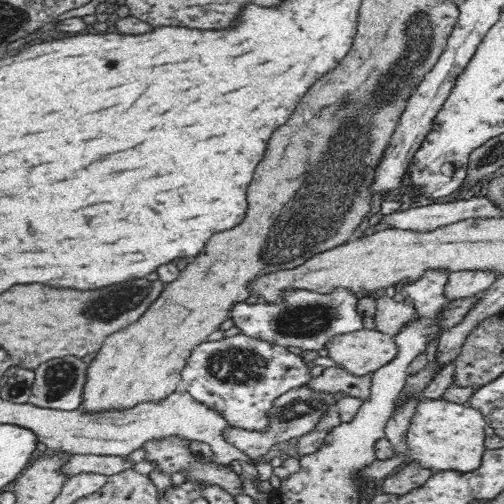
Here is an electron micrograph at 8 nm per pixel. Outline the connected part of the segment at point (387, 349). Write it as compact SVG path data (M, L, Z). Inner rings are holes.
M374 330L340 334L325 345L328 358L354 376L374 372L396 358L398 349L392 337Z

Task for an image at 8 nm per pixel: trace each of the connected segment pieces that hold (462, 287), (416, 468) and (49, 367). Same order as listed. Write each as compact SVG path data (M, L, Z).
M459 271L450 273L447 283L444 285L444 296L456 301L460 298L468 298L472 294L479 294L489 288L498 278L492 271Z
M411 461L400 472L388 476L382 482L382 492L396 495L406 494L416 487L421 487L433 474L433 470L420 466L418 461Z
M54 358L33 370L35 379L28 402L40 408L72 411L79 408L85 385L82 358Z

